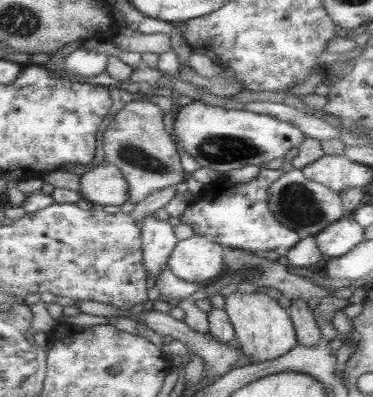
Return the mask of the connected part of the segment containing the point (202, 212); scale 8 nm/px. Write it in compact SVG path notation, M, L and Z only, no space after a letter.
M276 164L262 168L255 179L235 185L222 174L214 184L207 183L201 187L199 198L193 200L178 219L180 223L188 224L195 234L207 237L222 247L250 250L258 254L263 254L267 250L277 250L277 248L290 249L299 239L297 233L281 226L273 219L267 206L267 188L283 173Z

